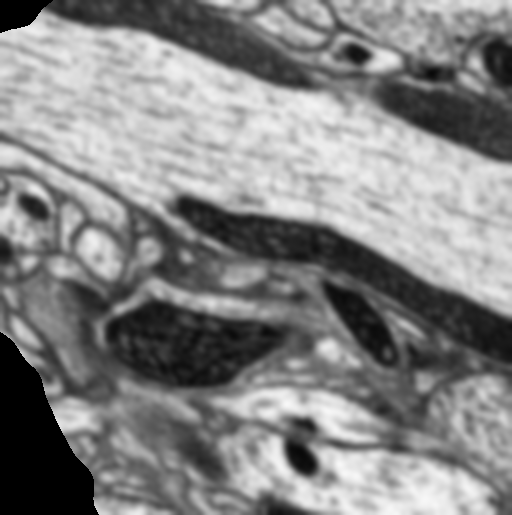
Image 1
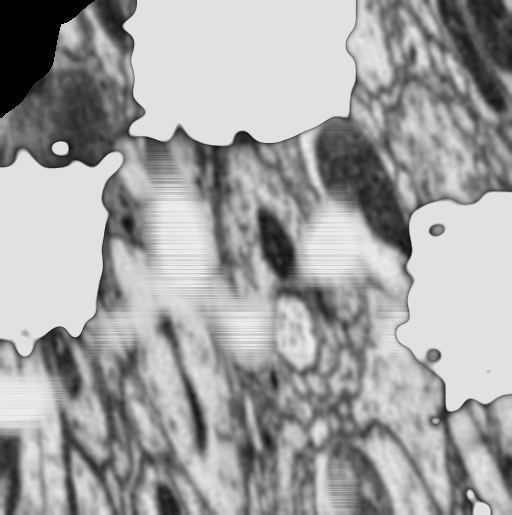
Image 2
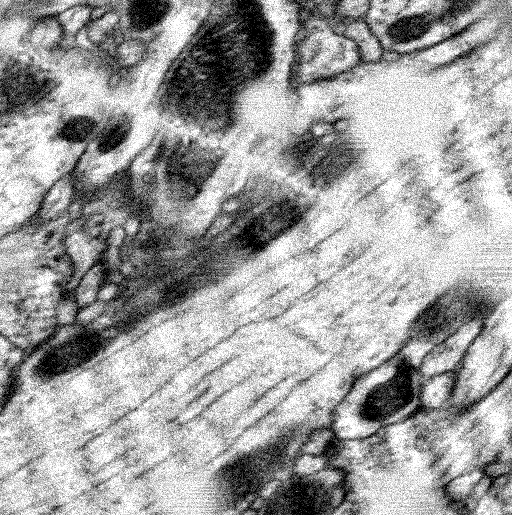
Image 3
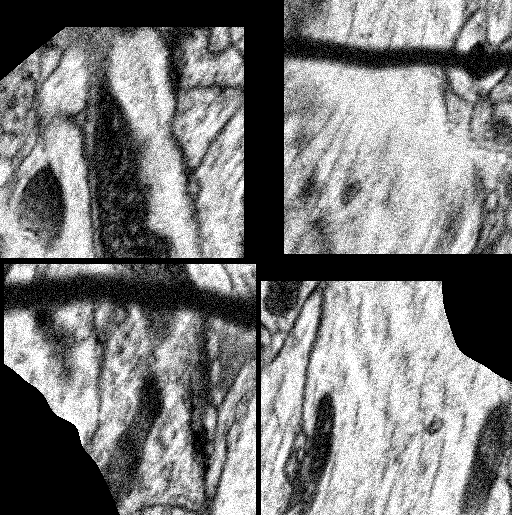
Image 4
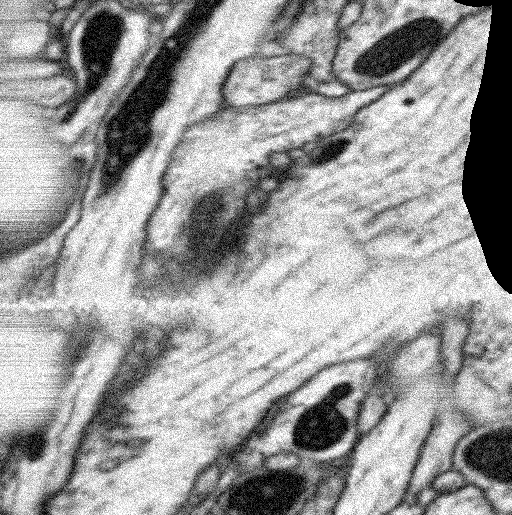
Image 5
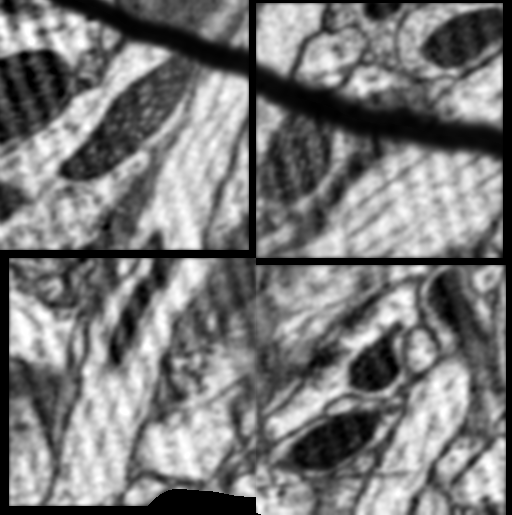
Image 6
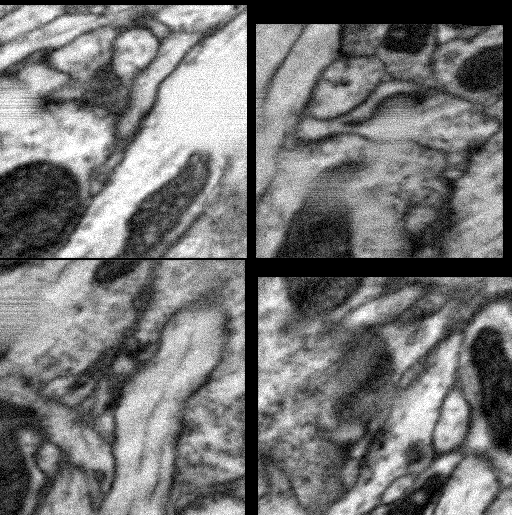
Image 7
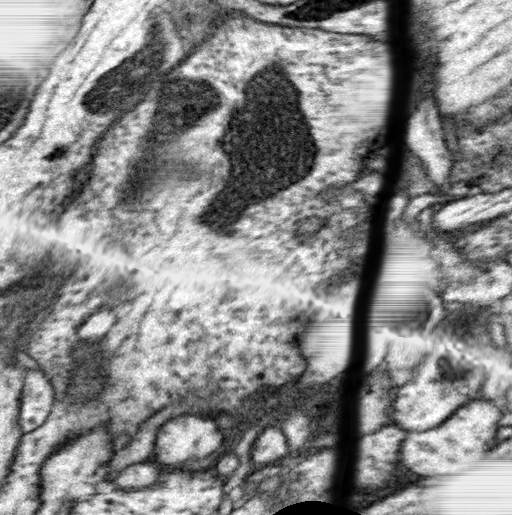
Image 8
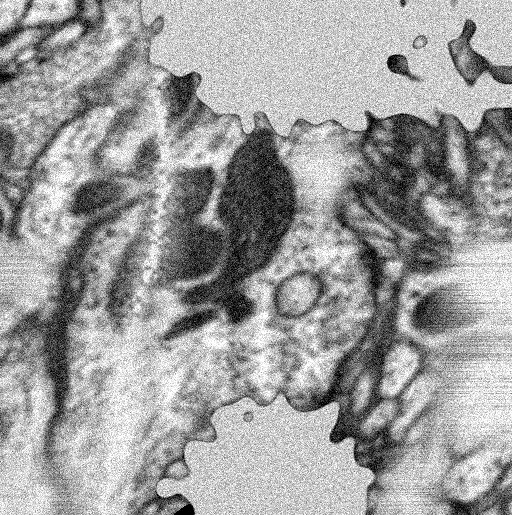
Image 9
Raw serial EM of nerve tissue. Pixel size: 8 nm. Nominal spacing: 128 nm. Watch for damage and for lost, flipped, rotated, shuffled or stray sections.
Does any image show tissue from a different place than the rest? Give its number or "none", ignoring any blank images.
2

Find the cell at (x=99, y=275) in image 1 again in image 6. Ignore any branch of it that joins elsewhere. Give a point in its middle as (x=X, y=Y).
(x=326, y=62)

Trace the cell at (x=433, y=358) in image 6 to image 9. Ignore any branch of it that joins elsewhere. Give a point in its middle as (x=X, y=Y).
(x=400, y=367)

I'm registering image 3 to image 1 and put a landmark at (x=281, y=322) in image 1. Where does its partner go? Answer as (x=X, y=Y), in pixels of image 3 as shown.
(x=201, y=178)

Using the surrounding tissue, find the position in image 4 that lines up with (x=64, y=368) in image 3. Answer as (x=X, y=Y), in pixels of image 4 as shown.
(x=234, y=495)

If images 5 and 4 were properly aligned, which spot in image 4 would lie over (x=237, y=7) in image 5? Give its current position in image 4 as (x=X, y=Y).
(x=124, y=72)

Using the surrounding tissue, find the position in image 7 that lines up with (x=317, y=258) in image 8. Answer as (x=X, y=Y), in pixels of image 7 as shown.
(x=379, y=377)

